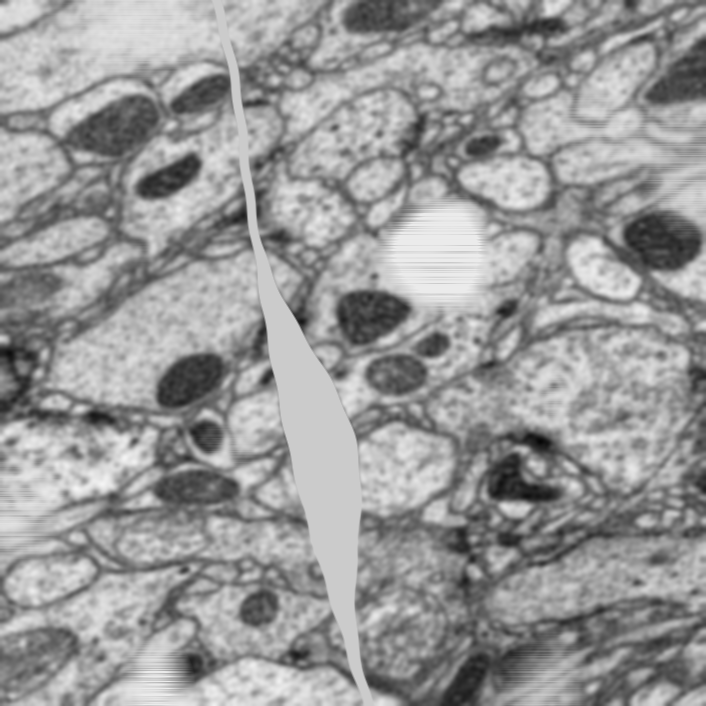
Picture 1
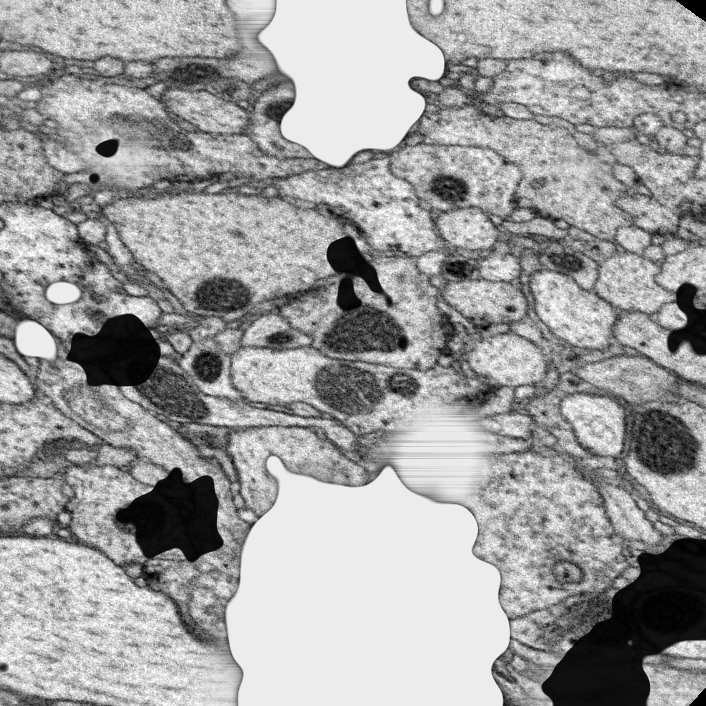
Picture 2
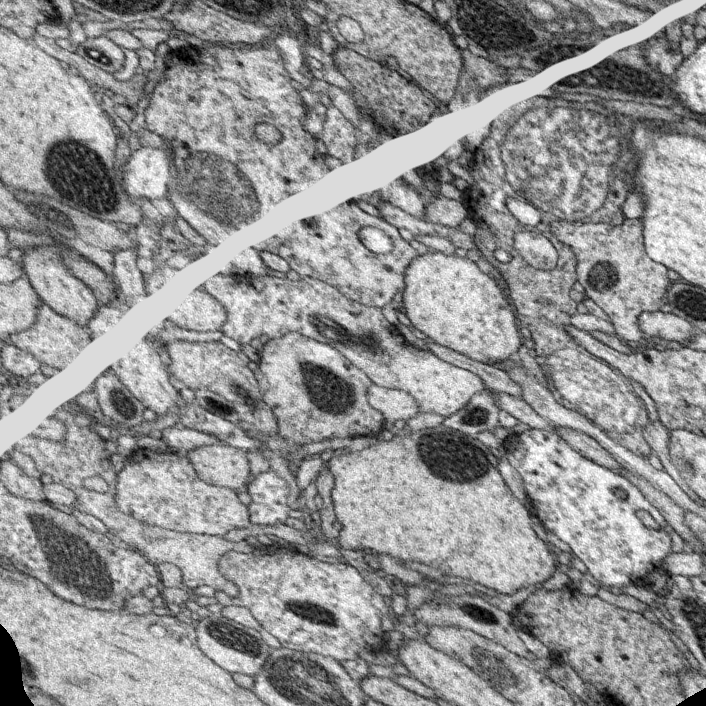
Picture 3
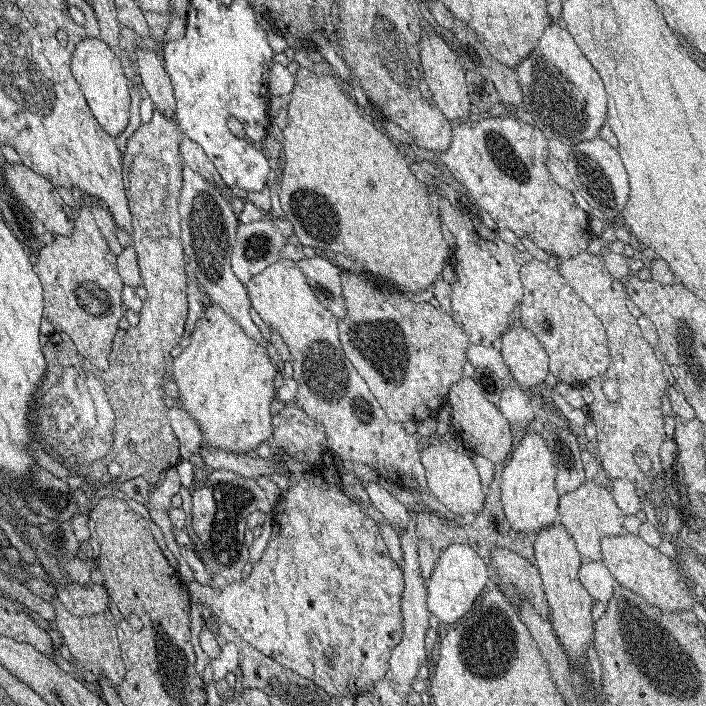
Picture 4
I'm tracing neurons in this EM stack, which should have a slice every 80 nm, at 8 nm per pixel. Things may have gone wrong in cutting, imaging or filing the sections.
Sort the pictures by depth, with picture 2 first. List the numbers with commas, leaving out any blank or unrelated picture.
2, 4, 1, 3

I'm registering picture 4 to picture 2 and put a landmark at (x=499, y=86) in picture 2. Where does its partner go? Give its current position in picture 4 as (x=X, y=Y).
(x=651, y=293)

